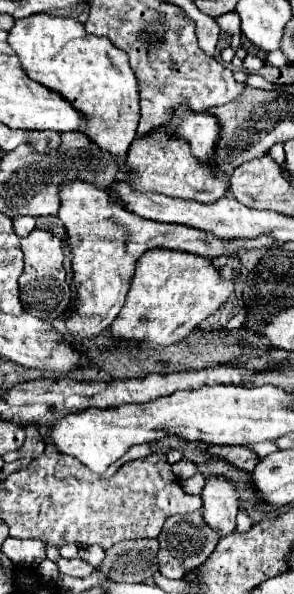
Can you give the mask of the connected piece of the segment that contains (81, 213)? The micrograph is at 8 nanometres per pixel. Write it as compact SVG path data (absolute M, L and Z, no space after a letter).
M64 182L58 194L60 194L58 218L66 226L68 248L72 254L72 280L74 280L74 296L70 306L66 308L66 328L78 344L94 340L118 316L118 312L126 302L128 284L132 280L136 262L146 250L166 248L214 258L234 254L242 248L250 250L274 244L272 238L264 236L256 240L220 240L214 234L182 224L146 222L144 218L138 218L136 214L124 210L114 198L108 196L104 188L92 186L88 182Z

